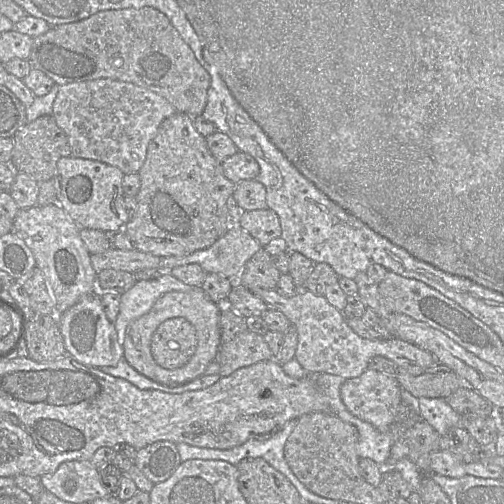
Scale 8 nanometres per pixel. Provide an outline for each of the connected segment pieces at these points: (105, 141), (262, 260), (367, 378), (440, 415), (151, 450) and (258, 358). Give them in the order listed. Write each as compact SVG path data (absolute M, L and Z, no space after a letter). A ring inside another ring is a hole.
M109 78L65 84L53 104L53 116L69 140L71 156L97 160L118 167L124 174L138 173L147 156L150 141L164 119L177 111L157 93L130 82Z
M263 247L245 264L238 281L251 290L275 289L281 273Z
M367 368L358 377L345 380L340 388L340 397L352 415L370 423L380 432L390 431L394 422L405 417L405 406L401 400L401 386L396 377L371 368Z
M418 398L420 417L427 421L440 436L447 436L454 427L462 427L461 416L443 398Z
M158 441L141 448L134 459L134 464L154 484L167 480L180 463L176 444L171 441Z
M247 329L220 345L216 357L220 365L218 374L225 377L240 368L271 359L273 355L263 336Z

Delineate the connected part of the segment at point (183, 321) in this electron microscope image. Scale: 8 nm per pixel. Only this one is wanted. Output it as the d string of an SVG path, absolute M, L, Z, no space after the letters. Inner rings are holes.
M173 317L162 322L151 339L151 353L164 369L184 366L197 348L195 327L184 317Z

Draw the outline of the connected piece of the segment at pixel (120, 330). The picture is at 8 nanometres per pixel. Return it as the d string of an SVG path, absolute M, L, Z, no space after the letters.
M163 272L152 280L137 281L121 295L120 311L115 322L119 343L123 346L127 326L147 313L161 295L170 291L188 291L196 287L185 284L170 272Z

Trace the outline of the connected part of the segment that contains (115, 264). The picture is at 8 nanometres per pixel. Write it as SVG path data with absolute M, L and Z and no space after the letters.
M111 247L105 252L92 254L91 264L97 274L107 269L135 272L142 269L160 269L161 257L137 249L121 250Z

